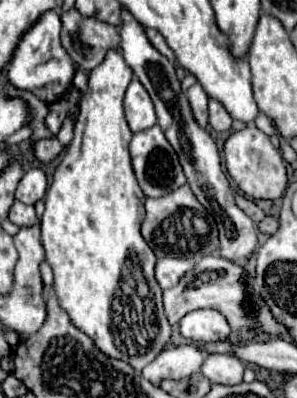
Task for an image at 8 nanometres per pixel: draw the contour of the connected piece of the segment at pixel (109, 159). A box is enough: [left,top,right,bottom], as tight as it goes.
[41,50,171,372]

